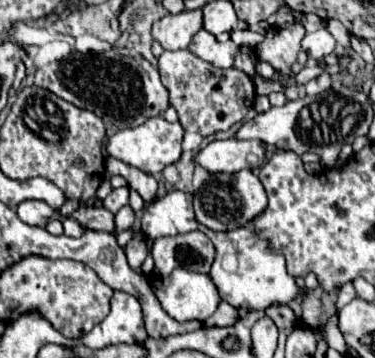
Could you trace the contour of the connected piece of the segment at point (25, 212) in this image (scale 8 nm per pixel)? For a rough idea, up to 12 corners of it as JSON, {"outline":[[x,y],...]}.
{"outline":[[23,201],[19,219],[45,227],[55,211],[43,201]]}

